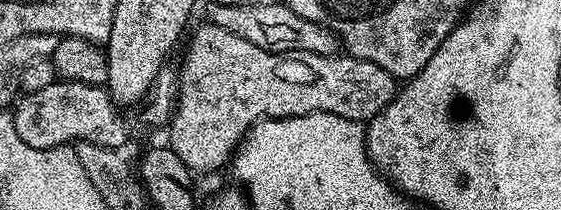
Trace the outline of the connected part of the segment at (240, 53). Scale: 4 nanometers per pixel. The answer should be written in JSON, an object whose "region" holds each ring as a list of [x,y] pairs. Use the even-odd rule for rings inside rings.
{"region":[[[203,23],[194,34],[189,34],[188,40],[185,42],[186,54],[182,57],[182,65],[178,69],[178,100],[174,102],[174,116],[168,122],[168,130],[170,129],[170,141],[168,148],[176,155],[180,155],[180,159],[195,174],[198,173],[214,173],[222,164],[231,160],[232,154],[238,148],[238,142],[245,137],[250,126],[255,125],[257,121],[269,119],[272,117],[299,117],[300,115],[308,115],[309,113],[331,113],[332,115],[340,115],[344,119],[352,119],[359,123],[368,123],[377,113],[384,111],[384,107],[388,107],[388,103],[392,103],[395,93],[398,92],[400,85],[396,78],[388,71],[384,71],[384,67],[376,67],[376,63],[371,61],[361,61],[358,57],[349,55],[334,55],[329,57],[321,57],[318,53],[273,53],[264,47],[256,47],[256,43],[248,43],[248,39],[240,39],[240,35],[232,35],[232,31],[224,31],[224,27],[216,27],[209,23]]]}

